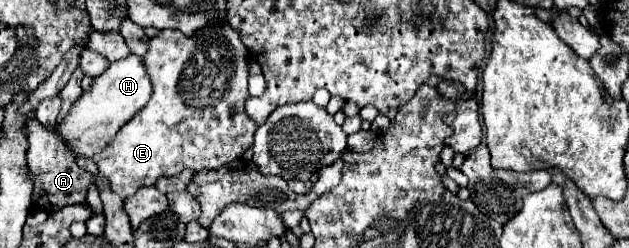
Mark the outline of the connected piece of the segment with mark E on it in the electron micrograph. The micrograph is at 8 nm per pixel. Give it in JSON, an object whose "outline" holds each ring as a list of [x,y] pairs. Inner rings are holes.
{"outline":[[[223,23],[221,27],[207,27],[199,35],[185,37],[181,31],[163,29],[157,37],[149,41],[149,51],[145,53],[145,65],[153,77],[151,101],[125,123],[115,139],[97,155],[93,161],[101,177],[109,181],[109,189],[121,199],[127,199],[143,185],[153,185],[161,177],[173,177],[183,169],[217,169],[241,157],[241,153],[251,147],[257,123],[245,113],[247,93],[247,61],[249,51],[241,43],[237,31]]]}

